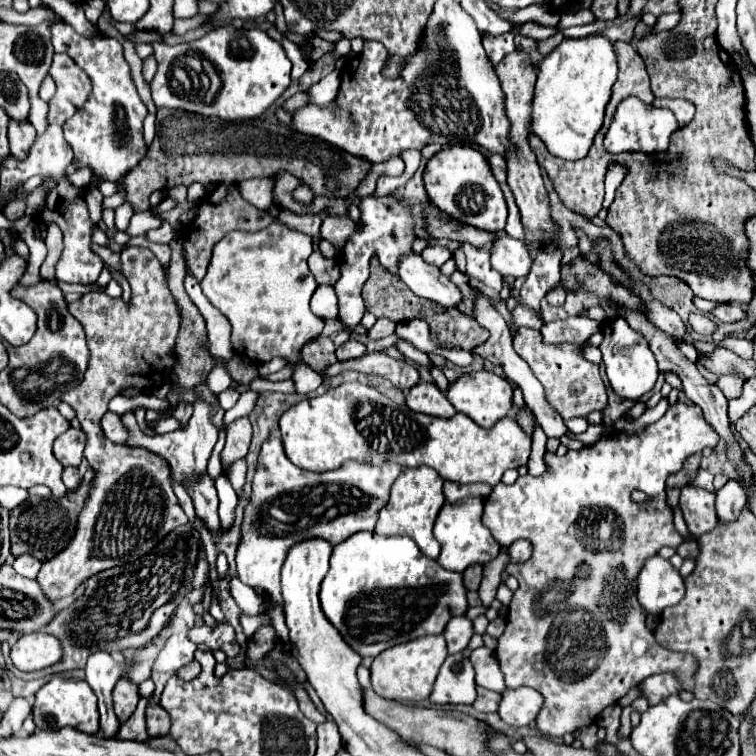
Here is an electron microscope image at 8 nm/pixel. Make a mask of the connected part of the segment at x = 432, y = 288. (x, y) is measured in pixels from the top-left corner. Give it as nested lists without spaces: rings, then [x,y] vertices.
[[[410,253],[400,261],[398,275],[422,299],[434,301],[446,309],[458,309],[462,303],[460,289],[444,277],[438,267],[428,265],[418,253]]]

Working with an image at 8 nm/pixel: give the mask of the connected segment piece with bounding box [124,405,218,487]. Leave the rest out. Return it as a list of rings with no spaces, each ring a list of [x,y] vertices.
[[[204,405],[194,407],[190,423],[182,431],[172,431],[172,433],[164,433],[164,435],[148,435],[138,427],[134,413],[124,413],[124,423],[128,423],[128,427],[134,431],[132,441],[128,441],[128,445],[140,445],[140,447],[146,447],[148,451],[154,451],[154,453],[160,453],[162,457],[166,457],[166,461],[170,463],[170,469],[172,469],[172,481],[180,483],[182,487],[188,487],[206,475],[204,473],[206,461],[210,457],[210,451],[216,445],[218,433],[216,433],[216,429],[212,429],[212,423],[208,421],[208,409],[204,409]]]

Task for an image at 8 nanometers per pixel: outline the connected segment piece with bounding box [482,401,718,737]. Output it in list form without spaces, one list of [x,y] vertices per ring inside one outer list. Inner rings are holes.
[[[676,401],[674,405],[668,407],[666,415],[652,423],[652,425],[646,425],[640,433],[624,433],[624,431],[618,431],[618,433],[612,433],[608,437],[604,437],[602,441],[598,441],[596,445],[590,445],[590,447],[582,447],[580,451],[568,451],[564,457],[558,457],[554,453],[546,453],[546,471],[538,477],[534,475],[524,475],[524,477],[518,477],[514,485],[496,485],[492,489],[492,493],[486,497],[486,503],[484,503],[484,517],[482,517],[482,523],[484,527],[490,529],[492,537],[502,545],[502,543],[514,543],[516,539],[530,539],[532,545],[534,545],[534,553],[532,557],[526,561],[526,563],[520,563],[520,565],[514,565],[514,563],[508,563],[504,567],[504,571],[508,575],[514,575],[520,583],[520,587],[514,591],[514,597],[510,601],[510,611],[508,611],[508,623],[506,623],[506,631],[502,633],[502,637],[498,639],[498,647],[496,647],[496,657],[498,657],[498,663],[500,663],[500,669],[504,673],[504,679],[506,679],[506,687],[512,689],[512,687],[522,687],[522,685],[528,685],[528,687],[534,687],[538,689],[542,695],[544,695],[544,705],[542,705],[542,711],[538,713],[536,717],[536,723],[538,723],[538,731],[546,737],[562,737],[564,733],[574,733],[576,729],[580,727],[586,727],[590,723],[594,723],[594,719],[610,705],[616,705],[618,699],[622,699],[628,689],[640,681],[644,681],[646,677],[650,675],[656,675],[656,673],[676,673],[676,679],[680,681],[682,689],[686,691],[694,691],[694,675],[698,671],[698,661],[694,655],[690,653],[674,653],[670,649],[664,649],[662,645],[656,643],[654,639],[654,633],[646,627],[646,611],[644,607],[640,605],[638,597],[636,597],[636,585],[638,585],[638,573],[640,569],[644,567],[644,561],[652,555],[656,555],[664,545],[670,545],[670,547],[678,547],[684,539],[678,535],[678,531],[674,529],[674,523],[672,523],[672,511],[670,507],[666,505],[666,479],[668,475],[672,473],[678,473],[684,465],[684,461],[688,457],[692,457],[694,453],[702,451],[704,447],[714,447],[718,441],[716,437],[716,431],[704,421],[704,415],[702,415],[702,409],[696,407],[696,405],[688,405],[688,403],[682,403],[682,401]],[[634,489],[640,489],[648,495],[654,495],[654,501],[648,501],[648,503],[634,503],[630,499],[630,493]]]

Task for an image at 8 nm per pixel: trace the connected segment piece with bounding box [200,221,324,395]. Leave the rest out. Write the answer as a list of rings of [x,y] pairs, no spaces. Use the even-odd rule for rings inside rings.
[[[278,221],[254,233],[230,231],[226,233],[226,237],[222,237],[214,245],[208,273],[200,281],[204,295],[210,299],[210,303],[216,309],[220,309],[222,315],[226,315],[226,319],[232,325],[232,349],[240,355],[246,355],[248,359],[256,363],[268,363],[274,357],[284,359],[288,365],[294,367],[292,381],[296,385],[296,393],[300,395],[312,393],[322,383],[322,377],[316,371],[312,371],[312,367],[304,363],[300,357],[302,347],[310,343],[312,339],[320,337],[322,327],[324,327],[324,321],[310,311],[310,297],[314,289],[318,287],[318,283],[314,281],[306,265],[306,259],[310,257],[310,253],[312,253],[312,239],[300,231],[288,229],[286,225]]]

